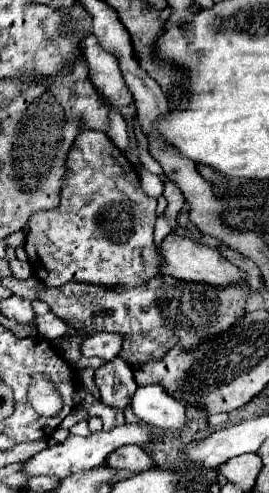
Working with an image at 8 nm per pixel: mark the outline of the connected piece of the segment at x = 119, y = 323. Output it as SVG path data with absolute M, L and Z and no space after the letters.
M156 276L138 288L104 288L94 284L70 282L62 288L36 288L38 300L50 306L58 318L76 330L86 328L88 336L94 332L122 334L124 346L120 356L130 364L144 364L162 358L174 344L190 350L210 336L228 330L238 316L244 314L248 286L236 284L228 288L212 288L206 284L180 282L172 276Z

